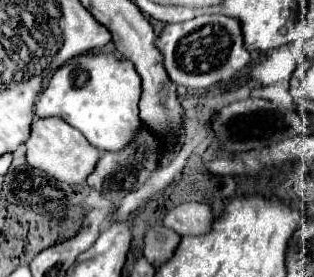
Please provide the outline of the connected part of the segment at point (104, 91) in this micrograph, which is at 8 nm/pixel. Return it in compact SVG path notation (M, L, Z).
M94 53L94 55L82 55L78 59L72 59L62 69L58 69L52 79L48 81L46 89L42 91L38 103L36 103L36 115L38 117L62 117L72 127L80 129L86 139L100 151L122 151L122 147L128 147L134 143L142 121L138 117L138 101L142 95L142 79L134 65L130 61L118 59L118 55L106 55L106 53Z

